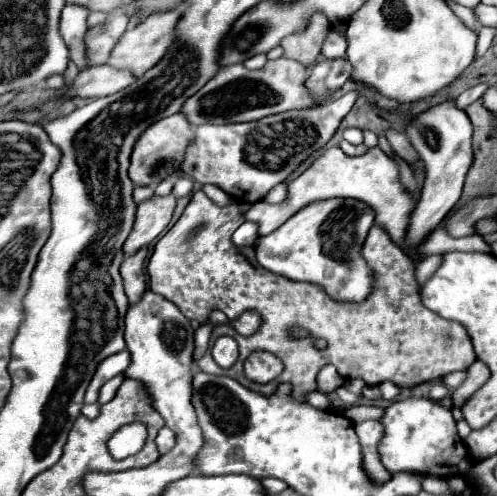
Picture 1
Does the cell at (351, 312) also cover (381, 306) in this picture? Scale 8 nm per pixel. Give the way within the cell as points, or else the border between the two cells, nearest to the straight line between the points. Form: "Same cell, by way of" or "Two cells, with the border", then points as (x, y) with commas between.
Same cell, by way of (369, 319)

